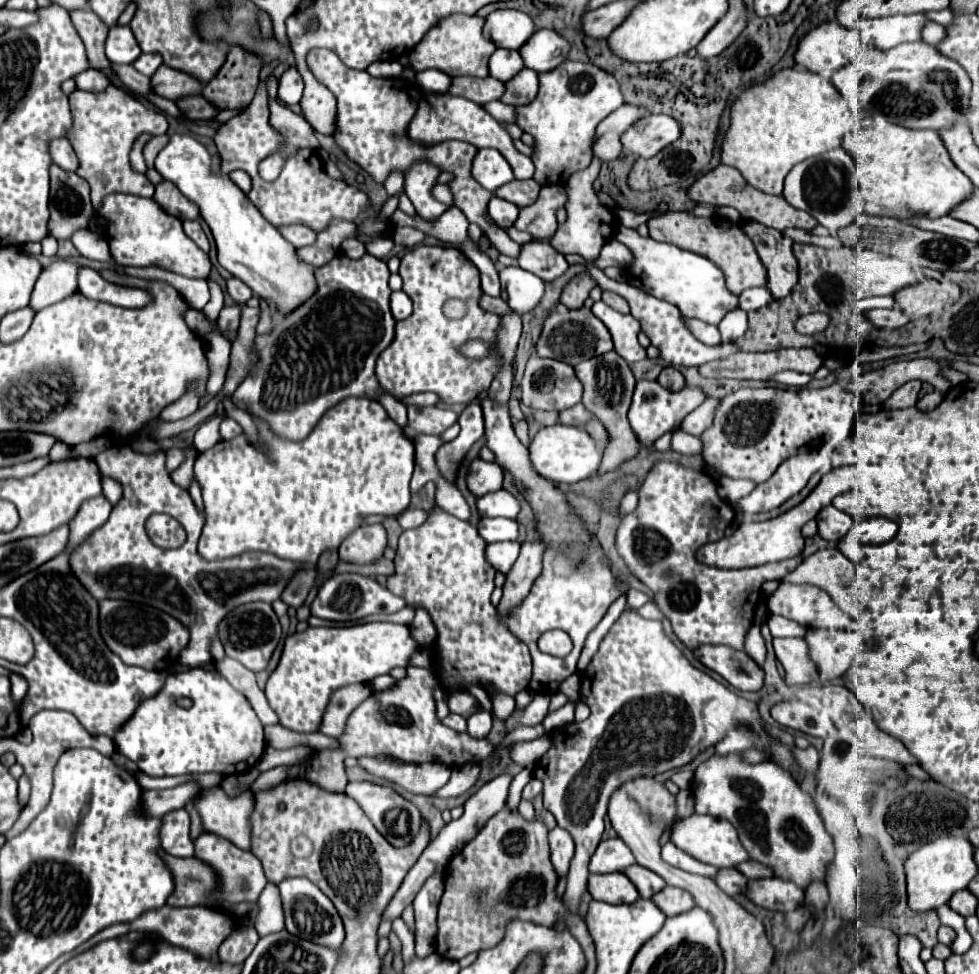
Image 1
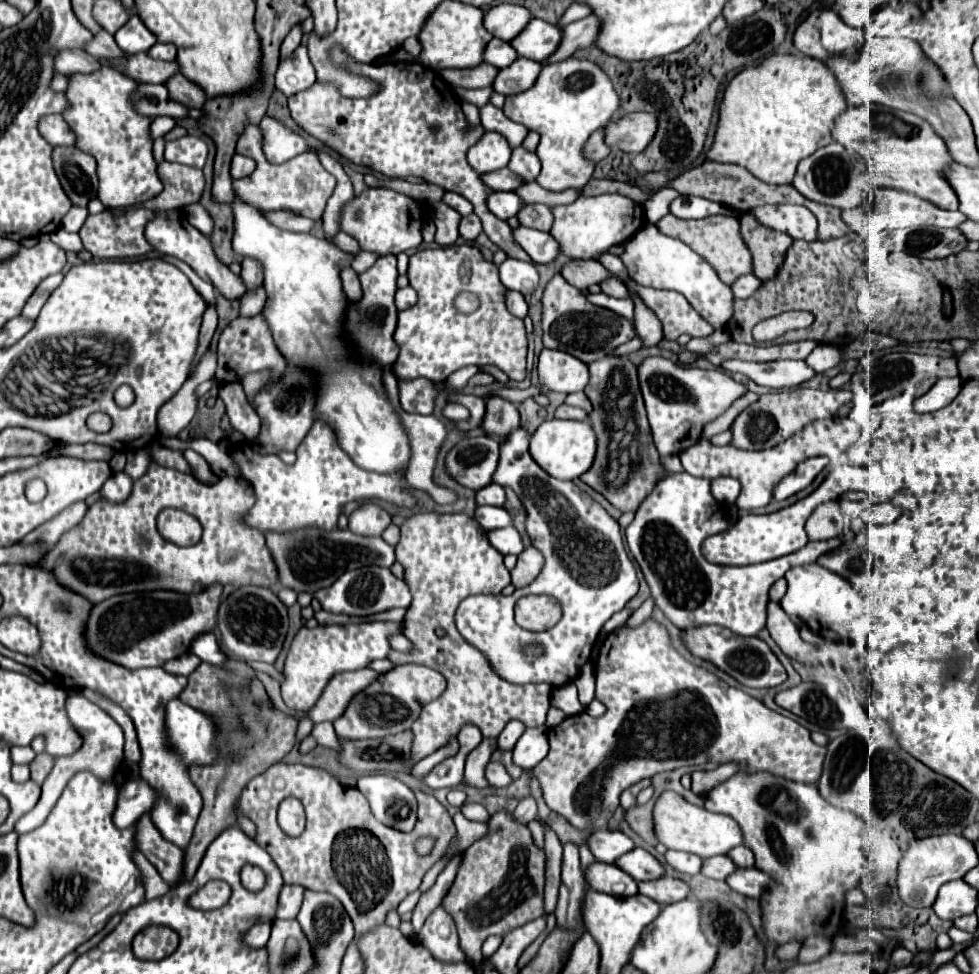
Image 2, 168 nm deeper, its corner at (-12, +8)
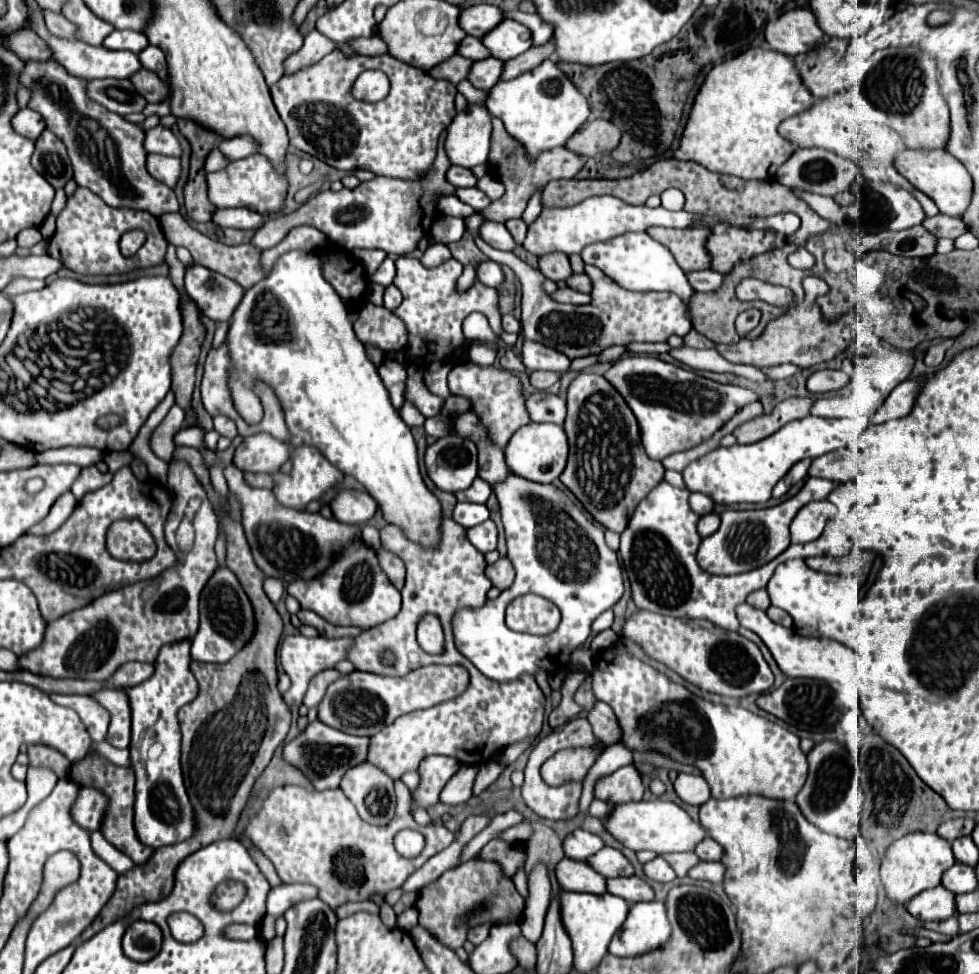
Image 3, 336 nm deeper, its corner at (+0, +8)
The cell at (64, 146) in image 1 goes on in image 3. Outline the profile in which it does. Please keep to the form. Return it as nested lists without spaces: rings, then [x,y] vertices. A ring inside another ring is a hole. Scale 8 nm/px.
[[[29,108],[19,110],[19,114],[15,114],[15,118],[11,118],[11,124],[15,126],[15,132],[19,132],[19,134],[31,138],[31,140],[37,140],[39,132],[45,130],[43,118]]]

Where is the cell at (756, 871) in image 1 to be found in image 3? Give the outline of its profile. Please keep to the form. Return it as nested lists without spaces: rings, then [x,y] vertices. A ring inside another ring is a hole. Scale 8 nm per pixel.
[[[705,838],[705,842],[699,842],[699,846],[695,846],[693,852],[699,854],[701,860],[721,860],[723,856],[723,848],[711,838]]]

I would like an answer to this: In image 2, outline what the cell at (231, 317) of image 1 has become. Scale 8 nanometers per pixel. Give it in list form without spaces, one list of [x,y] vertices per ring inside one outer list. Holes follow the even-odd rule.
[[[263,314],[251,316],[251,318],[235,318],[221,334],[219,338],[219,346],[217,346],[217,354],[219,354],[219,366],[215,372],[217,382],[225,384],[225,382],[241,382],[241,378],[247,372],[255,372],[255,370],[263,370],[263,368],[271,368],[271,380],[277,378],[279,374],[283,374],[285,368],[285,358],[281,356],[281,352],[277,350],[273,338],[271,338],[271,330],[263,318]]]

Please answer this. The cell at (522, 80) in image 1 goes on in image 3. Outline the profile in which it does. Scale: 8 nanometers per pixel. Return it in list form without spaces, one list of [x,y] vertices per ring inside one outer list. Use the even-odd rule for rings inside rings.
[[[485,58],[479,62],[473,62],[471,66],[471,74],[467,74],[467,80],[471,80],[471,84],[479,90],[489,92],[501,78],[503,72],[503,62],[497,58]]]

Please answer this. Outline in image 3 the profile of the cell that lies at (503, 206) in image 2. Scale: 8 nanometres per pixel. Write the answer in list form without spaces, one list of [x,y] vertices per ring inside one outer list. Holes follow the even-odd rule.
[[[457,188],[457,190],[455,190],[455,196],[457,196],[461,202],[473,206],[477,212],[481,212],[483,208],[487,208],[487,206],[491,204],[491,200],[489,200],[481,190],[477,190],[477,188]]]

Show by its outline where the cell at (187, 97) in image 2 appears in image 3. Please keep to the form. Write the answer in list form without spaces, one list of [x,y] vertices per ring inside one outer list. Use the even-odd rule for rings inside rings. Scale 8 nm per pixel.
[[[141,68],[137,70],[131,78],[131,84],[135,86],[135,90],[139,90],[139,94],[143,94],[143,98],[147,102],[163,102],[167,98],[167,86],[163,80],[159,80],[153,72]]]

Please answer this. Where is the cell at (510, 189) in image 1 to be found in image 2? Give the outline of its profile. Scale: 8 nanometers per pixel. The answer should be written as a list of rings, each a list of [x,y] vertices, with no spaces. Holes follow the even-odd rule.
[[[509,168],[491,172],[491,174],[483,174],[481,178],[493,190],[509,190],[509,192],[513,192],[513,190],[517,190],[517,188],[521,188],[525,184],[525,180],[519,178],[517,174],[513,174]]]

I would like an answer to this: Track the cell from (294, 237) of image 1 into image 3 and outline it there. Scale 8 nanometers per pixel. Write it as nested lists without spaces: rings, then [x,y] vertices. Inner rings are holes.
[[[217,208],[215,214],[211,216],[211,220],[219,228],[249,230],[249,228],[259,228],[265,218],[247,208]]]

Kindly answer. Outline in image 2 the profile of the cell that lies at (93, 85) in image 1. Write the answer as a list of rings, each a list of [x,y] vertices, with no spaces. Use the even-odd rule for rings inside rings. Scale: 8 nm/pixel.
[[[65,50],[63,54],[59,54],[55,58],[55,68],[61,74],[93,74],[93,72],[101,70],[101,64],[97,62],[97,58],[93,58],[91,54],[83,54],[81,50]]]

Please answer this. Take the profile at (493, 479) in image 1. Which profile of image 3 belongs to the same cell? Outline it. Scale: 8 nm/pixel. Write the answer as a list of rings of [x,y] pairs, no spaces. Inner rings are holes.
[[[447,434],[427,448],[425,468],[437,488],[467,490],[477,478],[477,446],[467,438]]]

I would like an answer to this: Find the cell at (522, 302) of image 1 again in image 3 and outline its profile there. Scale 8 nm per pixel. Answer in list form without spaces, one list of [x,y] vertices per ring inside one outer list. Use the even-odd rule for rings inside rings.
[[[487,260],[487,262],[479,262],[477,264],[477,280],[483,282],[485,286],[493,286],[497,288],[501,282],[503,282],[503,272],[501,272],[501,266],[493,260]]]

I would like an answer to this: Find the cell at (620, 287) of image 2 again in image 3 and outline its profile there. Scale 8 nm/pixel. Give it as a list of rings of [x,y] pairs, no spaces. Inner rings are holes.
[[[571,274],[571,278],[567,278],[567,286],[577,292],[591,292],[591,282],[585,274]]]

